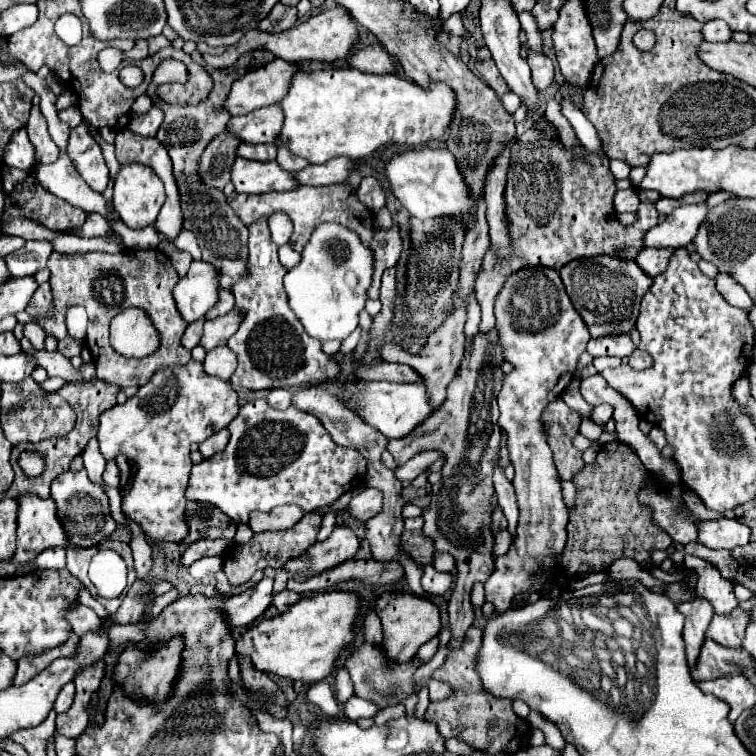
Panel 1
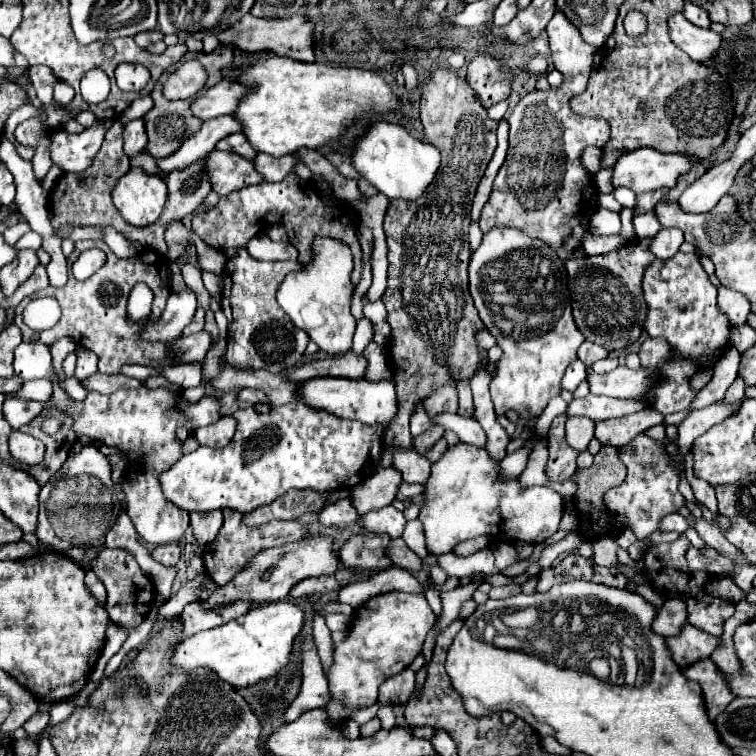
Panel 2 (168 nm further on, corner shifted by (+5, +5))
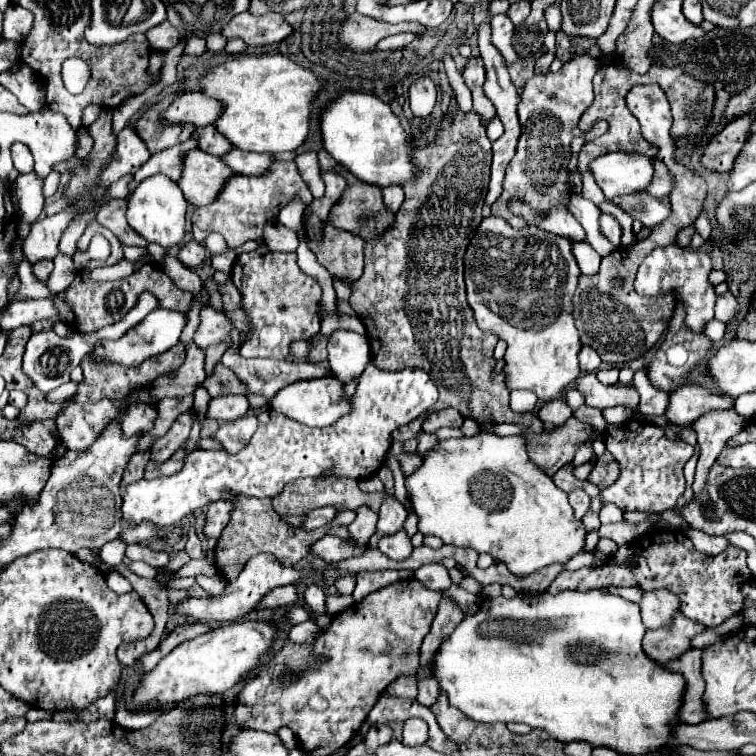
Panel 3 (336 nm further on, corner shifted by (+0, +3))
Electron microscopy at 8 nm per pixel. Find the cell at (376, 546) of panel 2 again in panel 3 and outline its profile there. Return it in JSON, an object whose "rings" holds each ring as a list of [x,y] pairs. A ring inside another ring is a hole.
{"rings":[[[324,535],[322,539],[318,539],[312,545],[312,553],[316,553],[318,557],[322,557],[328,563],[338,563],[338,561],[346,561],[350,557],[360,557],[364,551],[366,551],[366,547],[356,547],[354,543],[334,537],[334,535]]]}

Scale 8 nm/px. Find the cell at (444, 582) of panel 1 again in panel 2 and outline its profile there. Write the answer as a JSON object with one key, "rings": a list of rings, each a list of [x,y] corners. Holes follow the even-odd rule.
{"rings":[[[401,537],[389,541],[387,557],[393,561],[393,565],[407,569],[407,571],[419,571],[423,567],[423,561],[405,545],[405,541]]]}

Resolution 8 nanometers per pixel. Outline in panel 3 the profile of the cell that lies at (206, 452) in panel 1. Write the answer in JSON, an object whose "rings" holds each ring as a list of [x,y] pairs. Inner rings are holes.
{"rings":[[[246,415],[236,421],[222,423],[220,429],[212,435],[212,439],[220,441],[220,445],[228,453],[238,453],[248,443],[248,439],[254,435],[254,431],[256,431],[256,417]]]}

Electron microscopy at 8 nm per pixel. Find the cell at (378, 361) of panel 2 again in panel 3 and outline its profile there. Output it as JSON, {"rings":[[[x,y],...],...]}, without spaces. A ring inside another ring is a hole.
{"rings":[[[372,361],[360,375],[354,393],[352,415],[340,419],[326,429],[312,429],[280,415],[274,409],[258,413],[258,429],[250,443],[236,455],[224,449],[196,449],[192,451],[182,471],[170,477],[142,479],[132,483],[124,493],[122,513],[124,521],[152,521],[158,527],[178,525],[184,515],[208,507],[214,501],[234,501],[236,495],[246,497],[276,497],[286,483],[298,477],[372,477],[384,463],[392,445],[392,431],[408,425],[438,401],[434,381],[422,369],[404,369],[400,373],[378,369]]]}

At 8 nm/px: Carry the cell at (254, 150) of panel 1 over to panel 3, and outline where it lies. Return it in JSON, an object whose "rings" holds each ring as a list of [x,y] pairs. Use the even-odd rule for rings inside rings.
{"rings":[[[198,127],[196,133],[200,135],[200,149],[210,153],[210,155],[228,155],[234,145],[228,143],[228,139],[224,135],[220,135],[220,131],[216,131],[216,127]]]}

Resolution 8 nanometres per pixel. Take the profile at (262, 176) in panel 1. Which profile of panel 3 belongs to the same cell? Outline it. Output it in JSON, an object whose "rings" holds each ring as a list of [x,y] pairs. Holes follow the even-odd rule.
{"rings":[[[196,149],[188,153],[188,159],[184,159],[184,175],[180,177],[178,185],[186,201],[190,201],[194,207],[202,207],[214,203],[234,175],[238,173],[232,171],[222,157]]]}

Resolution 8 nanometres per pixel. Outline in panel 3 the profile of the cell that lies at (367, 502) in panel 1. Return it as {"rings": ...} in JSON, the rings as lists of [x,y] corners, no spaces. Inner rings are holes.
{"rings":[[[332,507],[316,509],[316,511],[308,513],[308,517],[306,517],[306,521],[304,521],[302,529],[314,531],[314,529],[318,529],[318,527],[324,527],[324,525],[328,525],[328,523],[336,517],[336,513],[338,513],[338,511],[336,511],[336,509],[332,509]]]}

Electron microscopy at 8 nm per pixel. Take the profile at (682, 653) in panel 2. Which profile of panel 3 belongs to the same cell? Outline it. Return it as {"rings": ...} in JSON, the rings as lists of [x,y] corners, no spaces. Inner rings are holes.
{"rings":[[[680,613],[672,621],[672,627],[660,627],[660,631],[646,631],[644,651],[658,663],[666,665],[668,661],[674,661],[686,651],[690,651],[692,639],[704,629],[706,627],[700,627],[700,623],[692,623]]]}

